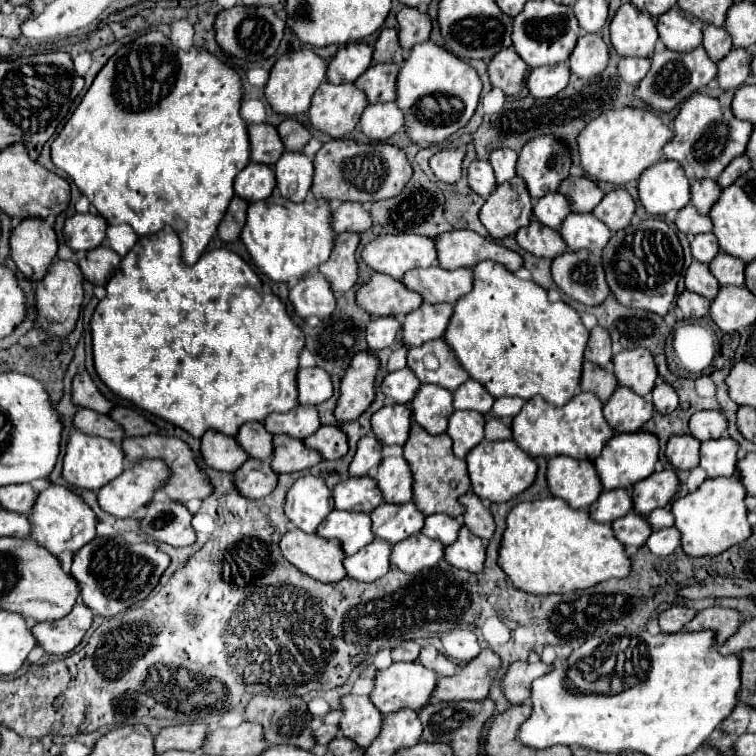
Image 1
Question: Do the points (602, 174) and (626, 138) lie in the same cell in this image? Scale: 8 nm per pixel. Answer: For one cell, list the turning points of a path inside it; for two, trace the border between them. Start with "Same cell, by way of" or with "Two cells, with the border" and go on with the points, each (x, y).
Same cell, by way of (619, 147)

